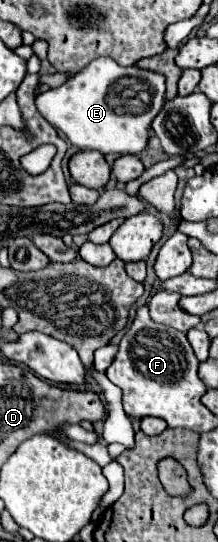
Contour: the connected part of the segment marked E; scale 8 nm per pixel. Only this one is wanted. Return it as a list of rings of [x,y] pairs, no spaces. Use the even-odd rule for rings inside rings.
[[[103,56],[85,66],[85,70],[77,72],[65,84],[41,92],[37,96],[39,114],[57,130],[61,130],[67,140],[79,150],[97,150],[101,154],[139,154],[145,150],[149,140],[151,120],[157,116],[165,102],[165,76],[149,70],[141,70],[135,66],[119,66],[115,60]]]

